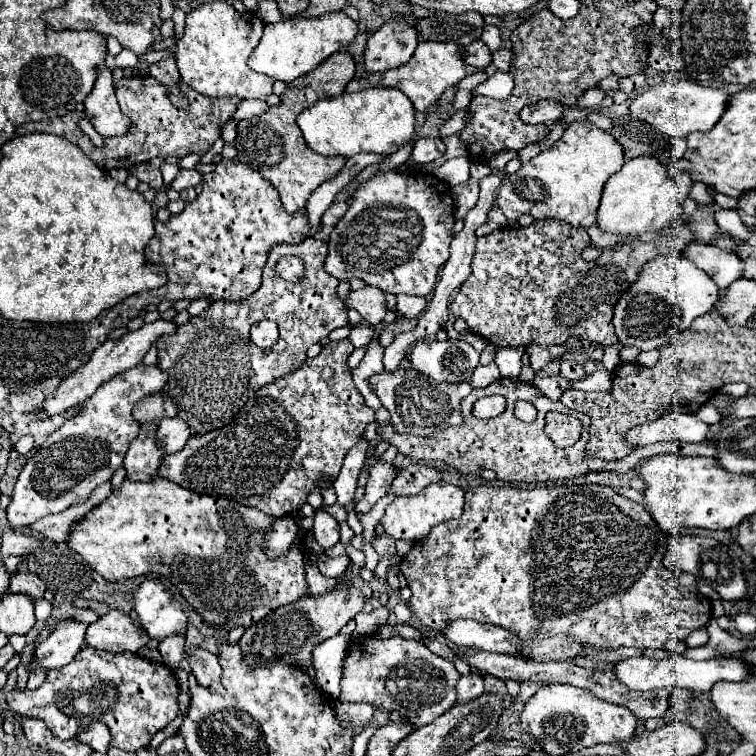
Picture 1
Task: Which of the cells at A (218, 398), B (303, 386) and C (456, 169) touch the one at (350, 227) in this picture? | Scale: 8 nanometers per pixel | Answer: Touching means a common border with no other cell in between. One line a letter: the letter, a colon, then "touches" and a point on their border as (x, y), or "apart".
A: touches (324, 267)
B: apart
C: touches (442, 180)

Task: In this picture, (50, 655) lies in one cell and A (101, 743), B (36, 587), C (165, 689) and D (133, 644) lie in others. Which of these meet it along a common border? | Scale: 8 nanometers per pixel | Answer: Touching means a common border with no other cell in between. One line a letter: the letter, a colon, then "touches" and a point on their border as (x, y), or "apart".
A: apart
B: apart
C: touches (69, 662)
D: touches (85, 634)

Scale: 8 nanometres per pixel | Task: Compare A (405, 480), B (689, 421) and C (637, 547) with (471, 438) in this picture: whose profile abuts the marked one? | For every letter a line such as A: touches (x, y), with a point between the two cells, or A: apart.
A: touches (425, 462)
B: touches (652, 443)
C: touches (557, 481)

